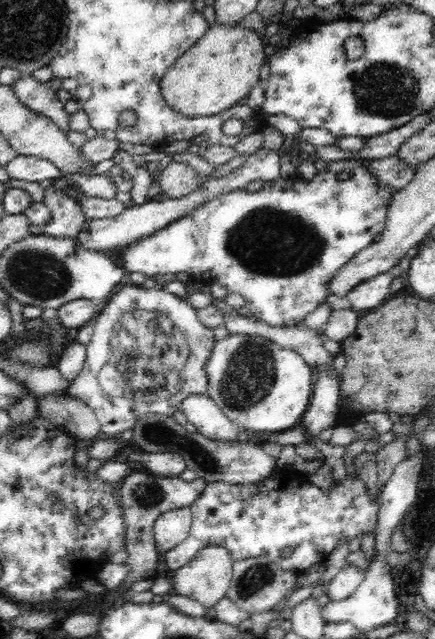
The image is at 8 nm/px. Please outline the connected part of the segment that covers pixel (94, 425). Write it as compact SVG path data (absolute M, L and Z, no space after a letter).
M46 395L37 400L38 414L64 429L78 441L92 441L99 437L101 425L93 410L84 401L69 395Z

